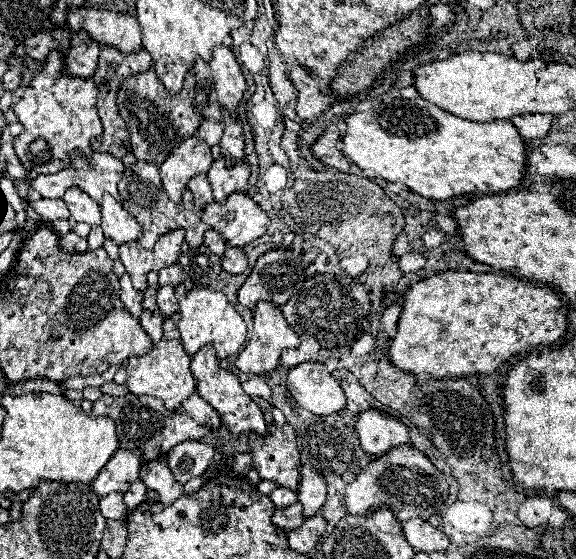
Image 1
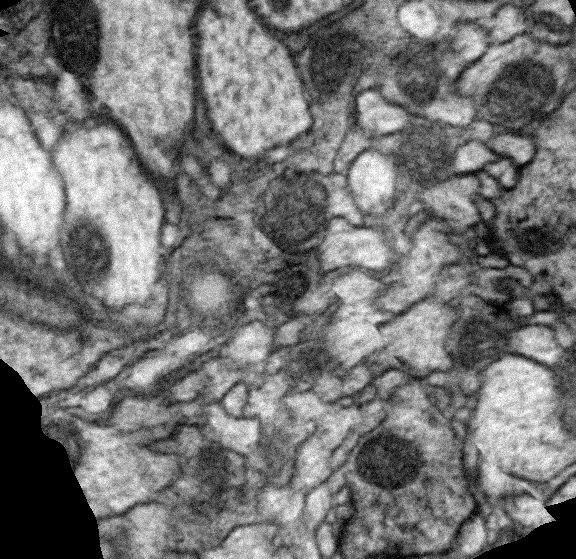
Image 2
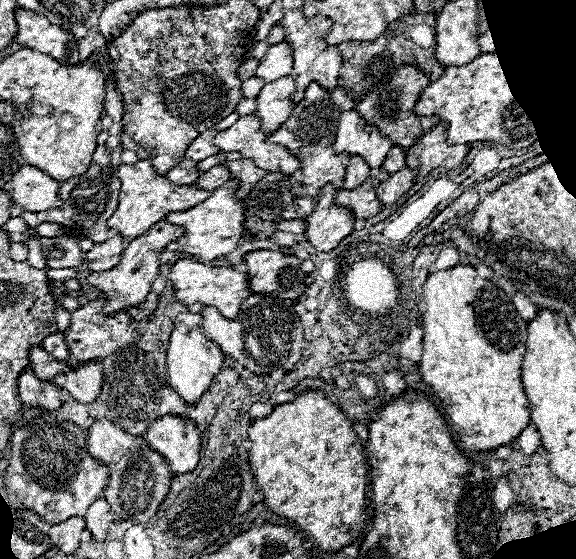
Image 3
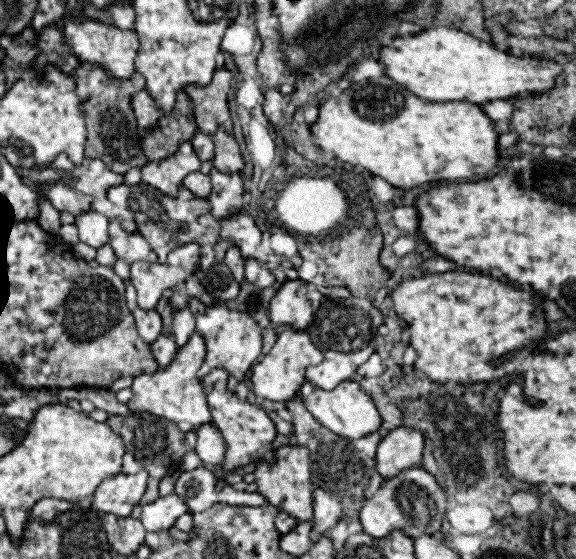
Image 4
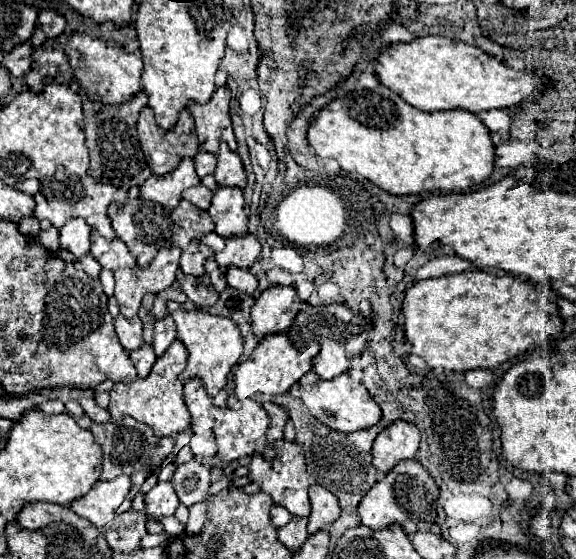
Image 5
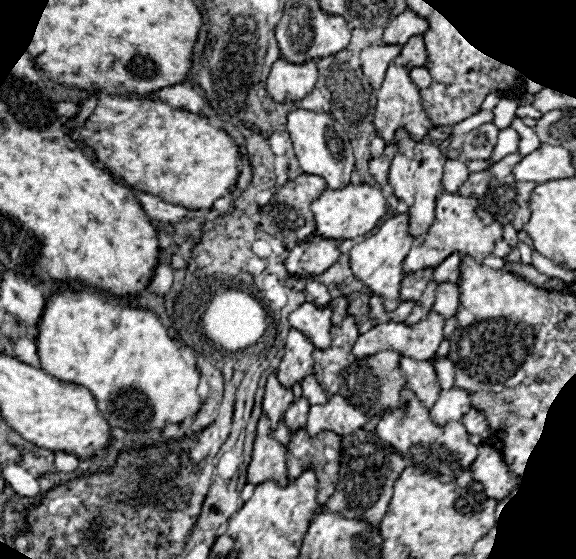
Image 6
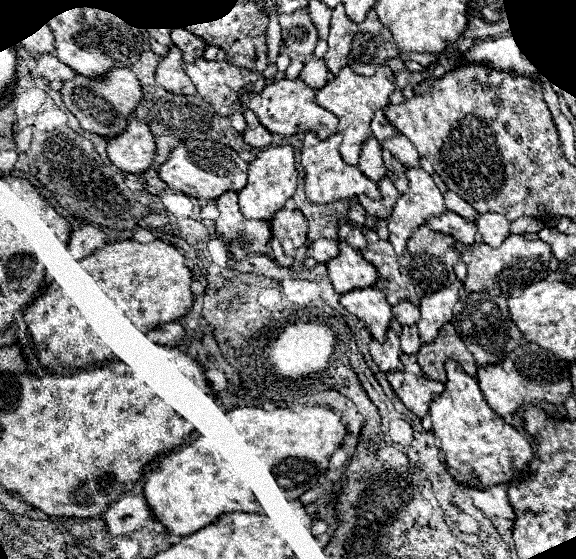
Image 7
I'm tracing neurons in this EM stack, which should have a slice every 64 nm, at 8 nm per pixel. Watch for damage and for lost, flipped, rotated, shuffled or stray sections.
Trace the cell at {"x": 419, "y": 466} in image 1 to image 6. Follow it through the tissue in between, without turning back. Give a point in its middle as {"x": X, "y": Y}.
{"x": 302, "y": 30}

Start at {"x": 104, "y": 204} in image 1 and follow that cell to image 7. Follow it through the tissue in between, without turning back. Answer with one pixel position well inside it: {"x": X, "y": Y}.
{"x": 464, "y": 230}

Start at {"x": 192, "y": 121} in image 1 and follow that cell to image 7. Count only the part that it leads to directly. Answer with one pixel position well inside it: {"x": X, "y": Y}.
{"x": 431, "y": 357}

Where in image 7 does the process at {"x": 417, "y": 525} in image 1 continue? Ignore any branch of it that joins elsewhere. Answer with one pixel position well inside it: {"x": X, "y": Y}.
{"x": 49, "y": 69}

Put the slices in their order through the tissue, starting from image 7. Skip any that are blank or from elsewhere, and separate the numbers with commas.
7, 6, 5, 4, 3, 2, 1

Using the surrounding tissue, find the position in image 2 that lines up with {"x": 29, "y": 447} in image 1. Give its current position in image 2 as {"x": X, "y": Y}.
{"x": 517, "y": 444}

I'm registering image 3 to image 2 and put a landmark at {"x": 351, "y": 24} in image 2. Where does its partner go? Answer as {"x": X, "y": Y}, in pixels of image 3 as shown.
{"x": 194, "y": 544}

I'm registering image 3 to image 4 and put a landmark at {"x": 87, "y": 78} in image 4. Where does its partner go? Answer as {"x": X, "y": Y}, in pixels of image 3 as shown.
{"x": 413, "y": 24}

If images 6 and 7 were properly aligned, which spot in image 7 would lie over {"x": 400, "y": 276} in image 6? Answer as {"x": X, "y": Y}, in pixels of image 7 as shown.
{"x": 357, "y": 174}

